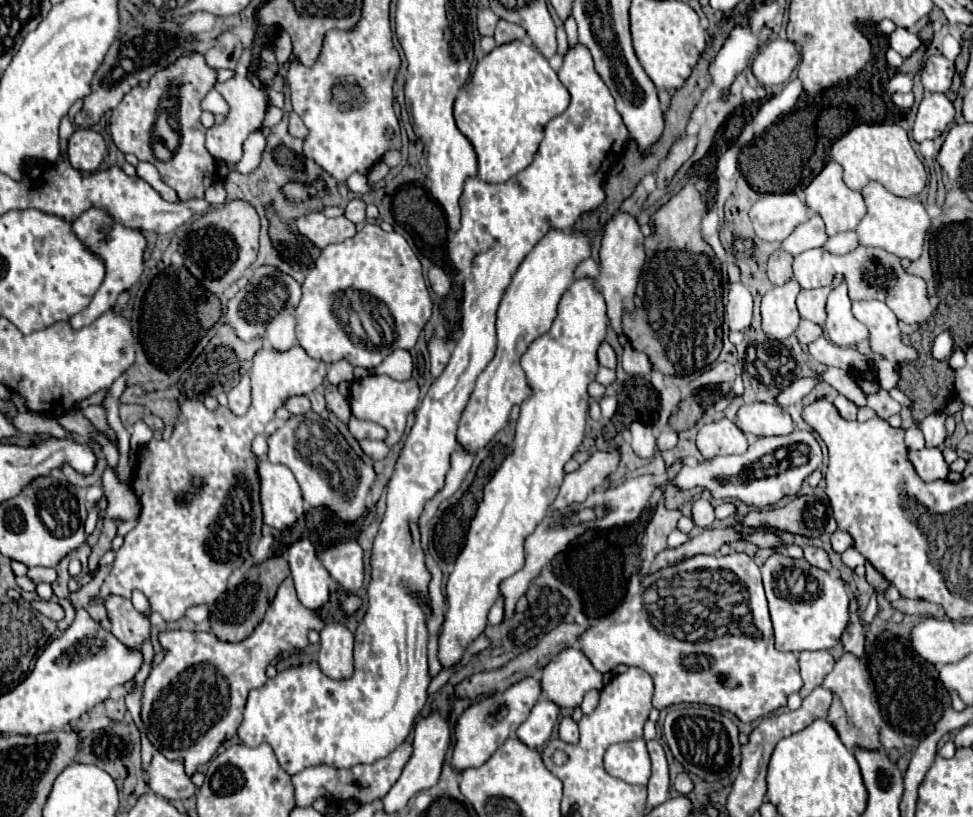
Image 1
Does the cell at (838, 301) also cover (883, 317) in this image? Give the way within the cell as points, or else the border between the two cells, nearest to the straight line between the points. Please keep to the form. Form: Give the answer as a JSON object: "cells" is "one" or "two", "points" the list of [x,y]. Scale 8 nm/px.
{"cells":"two","points":[[851,302],[851,310],[854,314],[854,317],[856,317],[858,321],[861,321],[865,325],[865,328],[868,328],[869,340]]}

